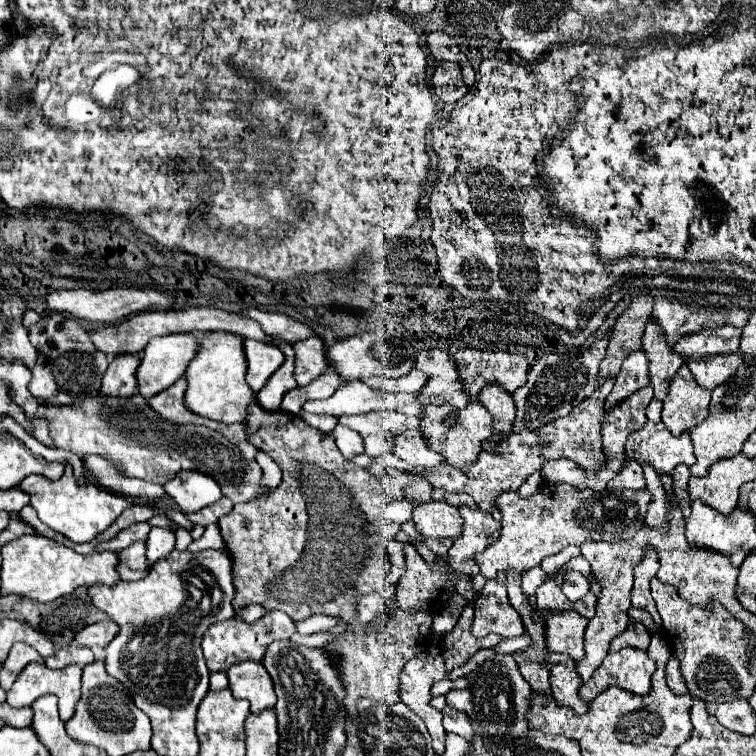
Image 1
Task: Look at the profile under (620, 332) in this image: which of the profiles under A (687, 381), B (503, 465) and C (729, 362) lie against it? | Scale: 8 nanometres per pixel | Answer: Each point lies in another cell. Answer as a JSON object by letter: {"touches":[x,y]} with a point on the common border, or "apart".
{"A":"apart","B":{"touches":[605,380]},"C":"apart"}

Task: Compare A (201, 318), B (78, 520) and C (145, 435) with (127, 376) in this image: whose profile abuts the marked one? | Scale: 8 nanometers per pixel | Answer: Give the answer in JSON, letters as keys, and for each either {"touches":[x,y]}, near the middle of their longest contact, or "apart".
{"A":{"touches":[125,354]},"B":"apart","C":{"touches":[117,396]}}

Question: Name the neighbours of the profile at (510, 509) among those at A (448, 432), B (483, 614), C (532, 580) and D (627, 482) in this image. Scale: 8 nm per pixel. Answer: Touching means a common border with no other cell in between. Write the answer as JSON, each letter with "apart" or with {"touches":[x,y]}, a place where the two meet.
{"A":"apart","B":{"touches":[496,574]},"C":{"touches":[530,568]},"D":{"touches":[625,489]}}

